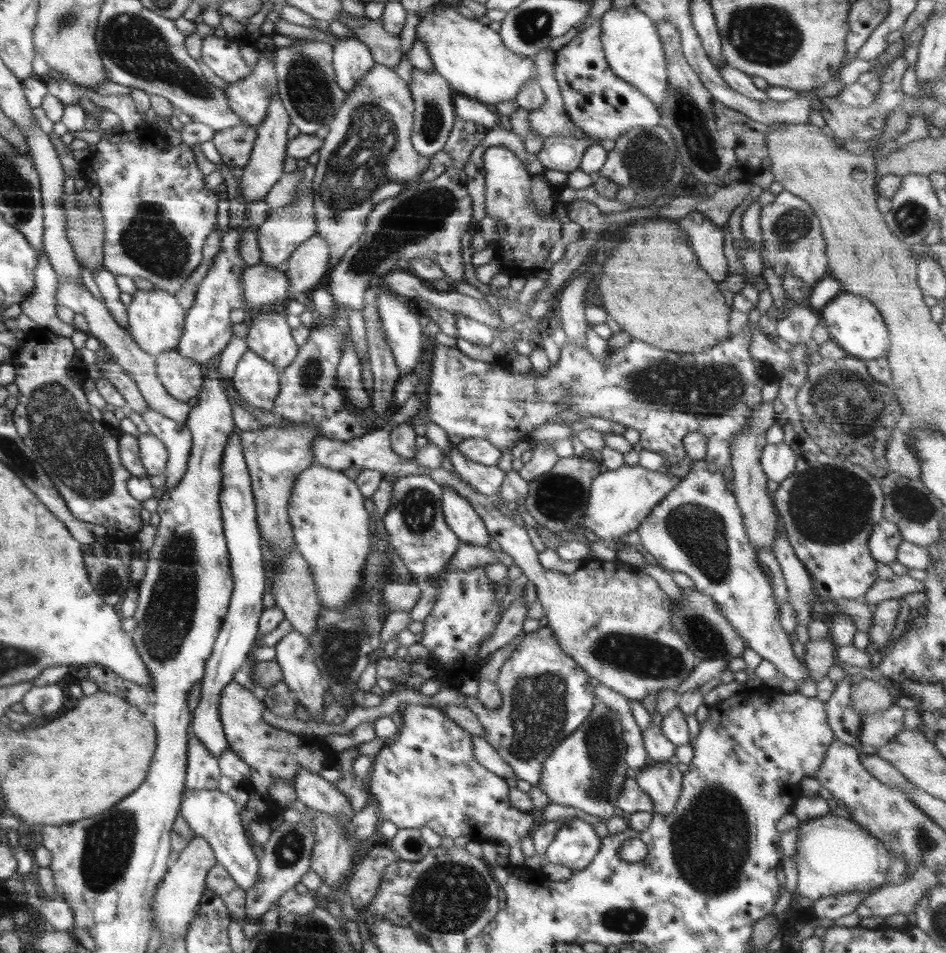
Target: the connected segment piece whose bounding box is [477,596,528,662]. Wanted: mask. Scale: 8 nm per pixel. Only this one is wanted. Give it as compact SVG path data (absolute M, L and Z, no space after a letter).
M520 596L500 616L498 625L494 629L494 635L483 642L477 653L478 662L484 660L490 653L501 649L505 644L510 643L516 636L523 632L522 624L526 619L527 603L524 596Z

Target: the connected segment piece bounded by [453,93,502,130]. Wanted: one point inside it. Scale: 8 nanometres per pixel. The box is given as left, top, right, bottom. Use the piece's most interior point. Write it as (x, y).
(471, 109)

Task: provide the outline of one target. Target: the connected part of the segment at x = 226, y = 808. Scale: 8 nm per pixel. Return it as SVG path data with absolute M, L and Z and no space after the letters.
M188 789L181 796L179 814L196 835L206 839L214 851L216 862L226 868L234 882L244 890L252 887L258 879L259 860L252 852L251 844L241 826L239 807L226 793L216 789Z

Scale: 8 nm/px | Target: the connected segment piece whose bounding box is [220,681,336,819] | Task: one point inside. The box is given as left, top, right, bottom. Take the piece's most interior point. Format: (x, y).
(272, 753)

